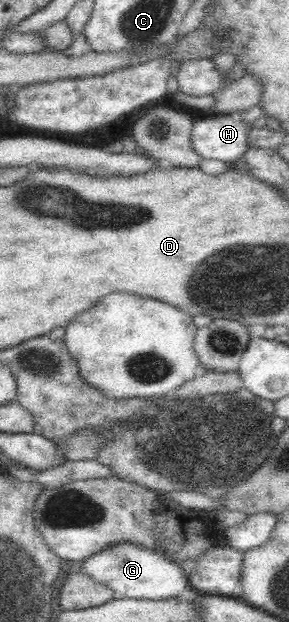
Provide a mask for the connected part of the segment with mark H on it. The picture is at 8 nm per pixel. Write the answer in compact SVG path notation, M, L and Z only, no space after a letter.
M213 113L194 124L192 139L204 159L217 159L228 165L238 163L252 147L250 132L254 130L239 113Z

